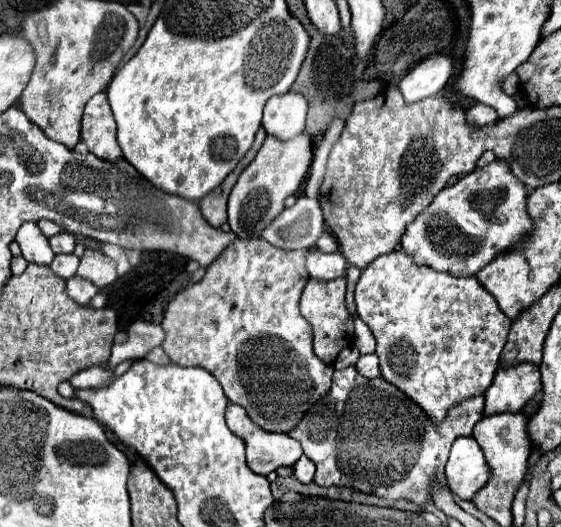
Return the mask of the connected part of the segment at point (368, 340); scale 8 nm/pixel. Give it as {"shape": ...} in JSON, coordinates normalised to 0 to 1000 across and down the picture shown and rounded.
{"shape":[[[631,607],[635,615],[635,630],[631,630],[631,653],[638,657],[642,672],[656,672],[656,668],[667,668],[667,638],[660,630],[660,622],[645,611],[645,607]]]}

